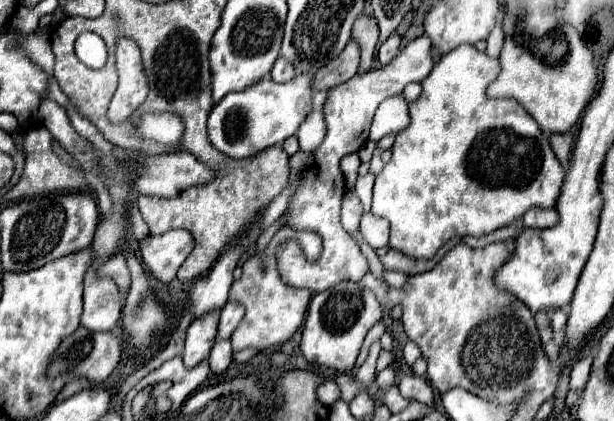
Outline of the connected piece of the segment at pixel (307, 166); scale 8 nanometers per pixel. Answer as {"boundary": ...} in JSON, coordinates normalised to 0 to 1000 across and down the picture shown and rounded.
{"boundary":[[[684,86],[671,95],[635,152],[603,166],[596,176],[580,176],[557,204],[544,204],[537,214],[537,233],[531,238],[531,328],[524,347],[511,366],[482,366],[472,373],[472,428],[485,432],[485,451],[472,475],[466,499],[466,537],[508,546],[524,561],[524,608],[518,622],[498,622],[492,637],[453,637],[459,665],[479,682],[505,684],[511,698],[547,679],[550,670],[573,665],[583,670],[599,646],[599,618],[586,599],[586,584],[573,570],[573,561],[554,532],[554,485],[560,466],[560,423],[554,409],[554,375],[586,356],[586,347],[599,333],[599,304],[606,295],[606,276],[612,257],[635,228],[655,223],[655,214],[671,200],[686,197],[704,166],[704,105],[700,90]]]}

